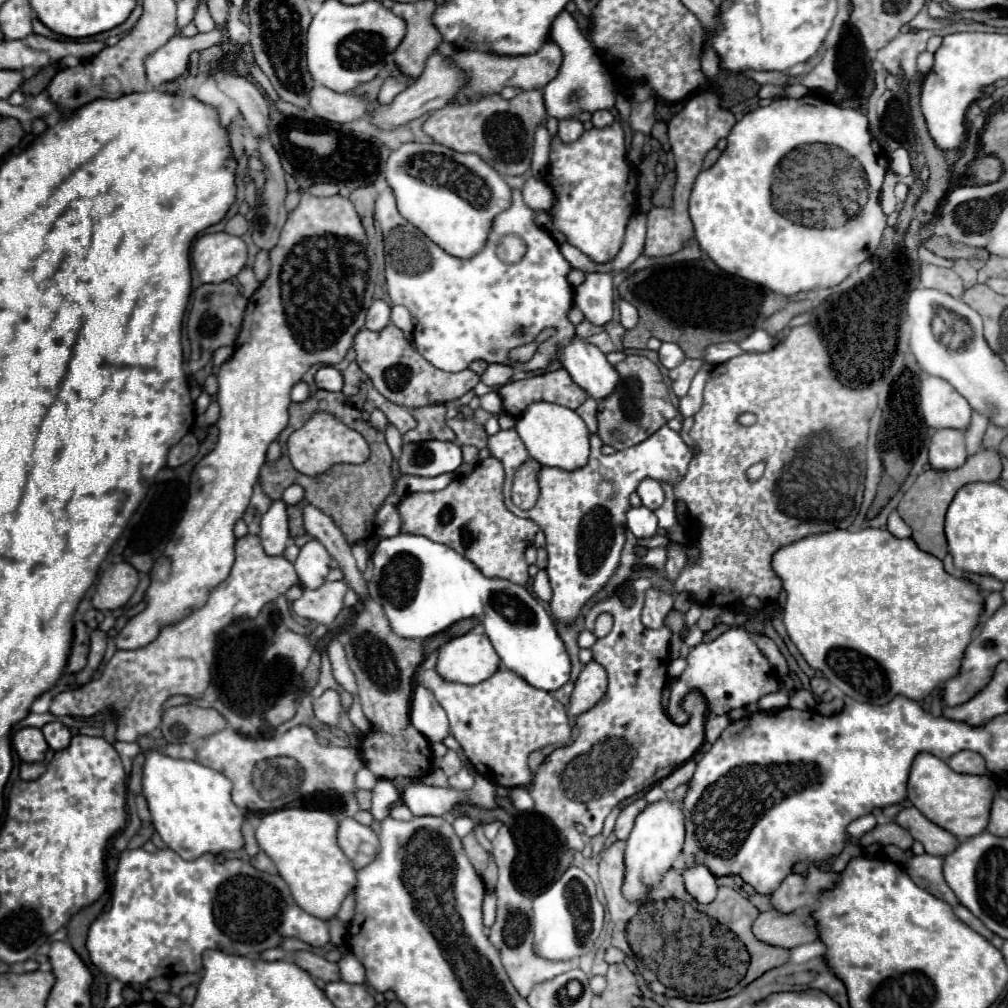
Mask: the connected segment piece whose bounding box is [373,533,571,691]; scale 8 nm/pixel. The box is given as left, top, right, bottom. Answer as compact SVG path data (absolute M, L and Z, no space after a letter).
M409 533L381 539L373 553L373 579L381 585L385 597L383 611L397 635L405 639L427 639L465 617L477 617L485 625L485 635L491 639L505 667L531 687L557 691L569 681L569 653L551 615L539 601L521 585L485 577L451 547Z

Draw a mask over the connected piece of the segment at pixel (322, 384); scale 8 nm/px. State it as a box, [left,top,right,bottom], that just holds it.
[315,365,343,391]

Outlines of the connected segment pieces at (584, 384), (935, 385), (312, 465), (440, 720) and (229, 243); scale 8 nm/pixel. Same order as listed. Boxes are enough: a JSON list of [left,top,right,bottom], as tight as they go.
[[559,339,619,401],[919,377,973,431],[287,413,369,477],[411,683,451,741],[191,233,247,283]]

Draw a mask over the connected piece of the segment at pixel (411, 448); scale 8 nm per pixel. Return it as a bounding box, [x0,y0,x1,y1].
[399,441,463,477]

